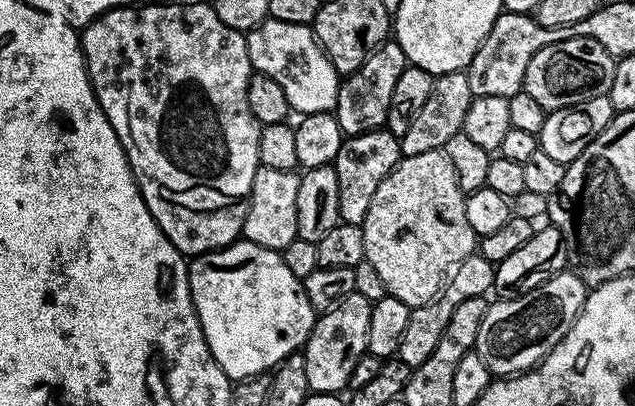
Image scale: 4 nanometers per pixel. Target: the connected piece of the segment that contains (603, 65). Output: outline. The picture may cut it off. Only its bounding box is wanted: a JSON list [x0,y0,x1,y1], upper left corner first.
[523,35,617,112]

